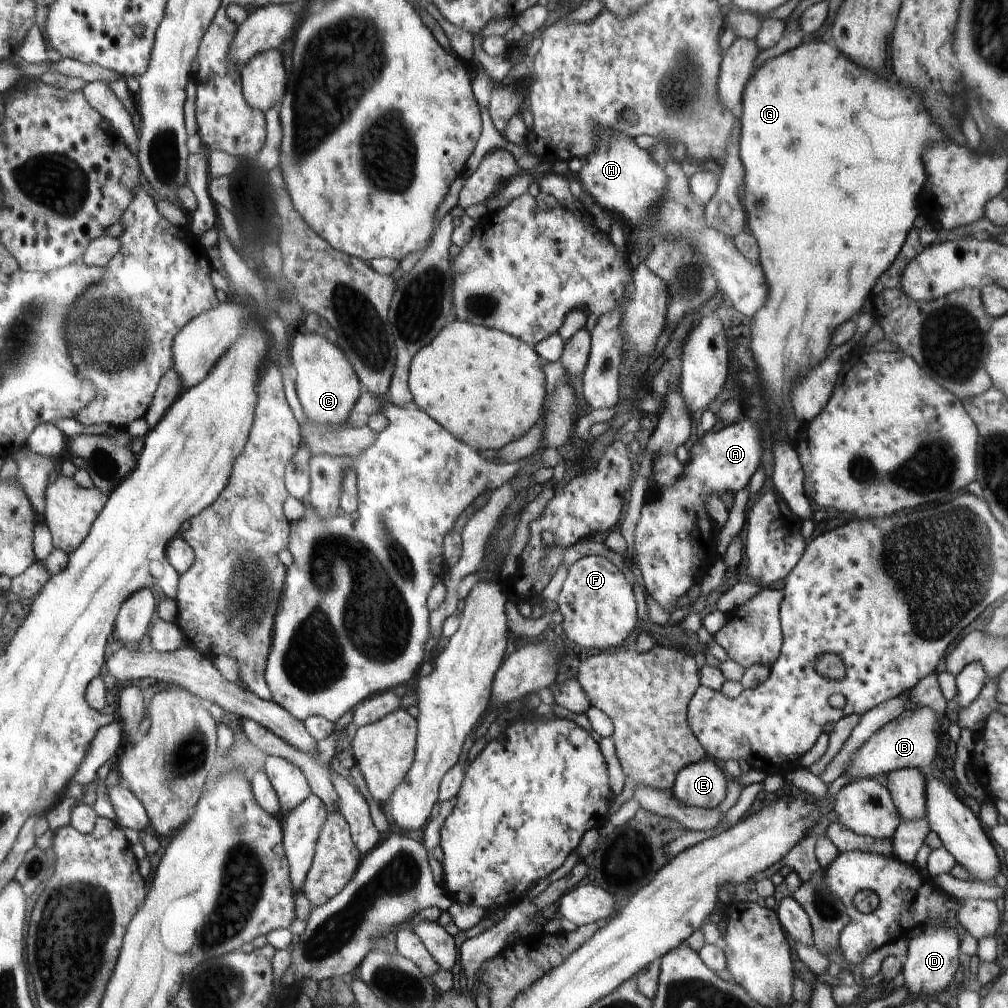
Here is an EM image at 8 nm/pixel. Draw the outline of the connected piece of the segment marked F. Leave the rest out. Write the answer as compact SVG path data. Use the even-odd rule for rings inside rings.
M585 556L568 567L556 604L563 616L561 623L566 636L586 649L604 650L606 646L622 644L638 620L632 586L616 565L602 556Z

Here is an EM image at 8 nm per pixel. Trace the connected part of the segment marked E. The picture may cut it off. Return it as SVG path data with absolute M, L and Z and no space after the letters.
M715 762L688 765L675 778L671 791L678 802L690 808L715 809L726 798L728 779Z

